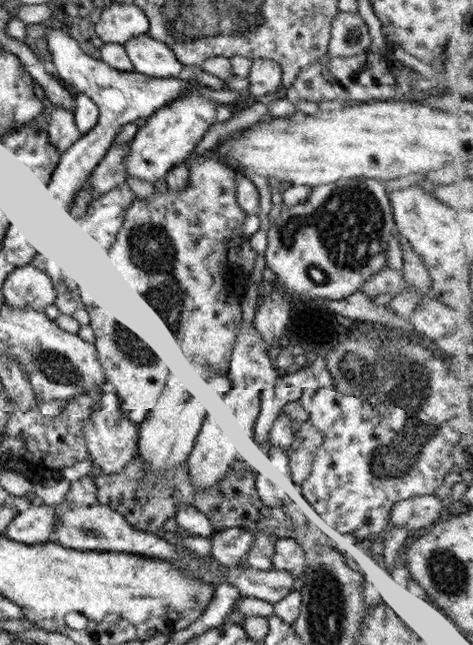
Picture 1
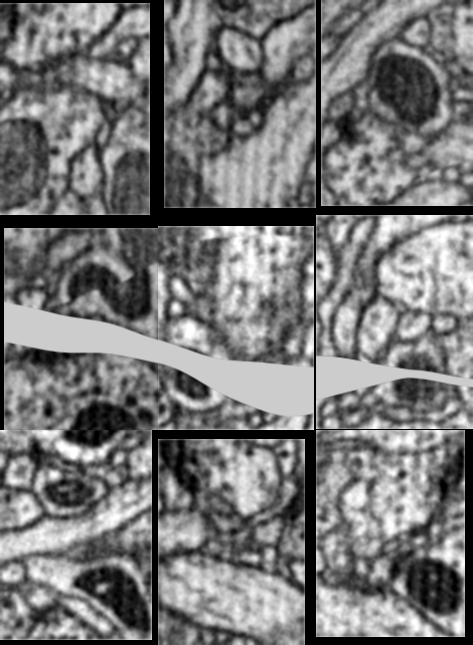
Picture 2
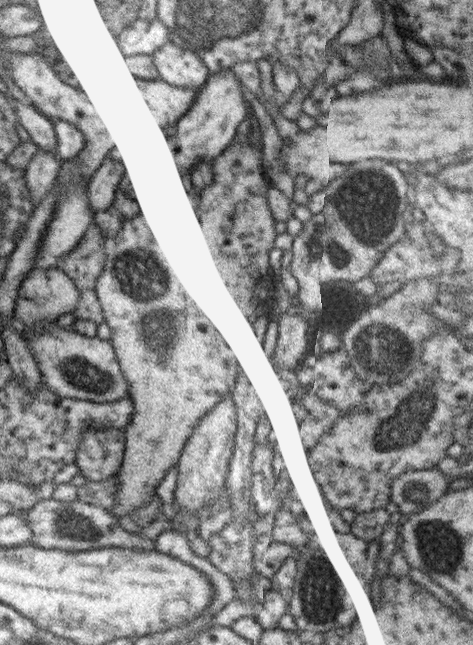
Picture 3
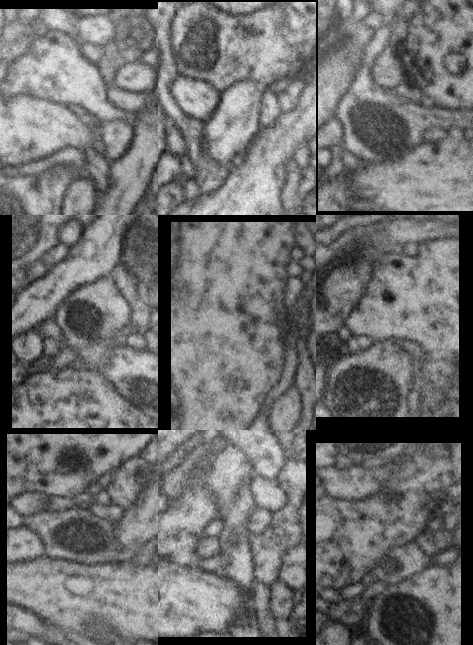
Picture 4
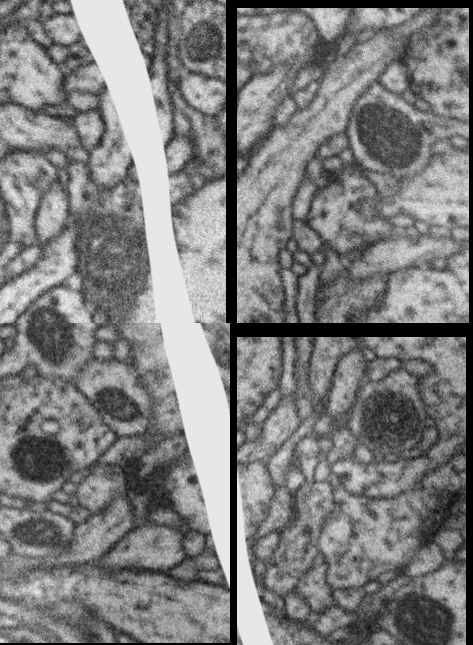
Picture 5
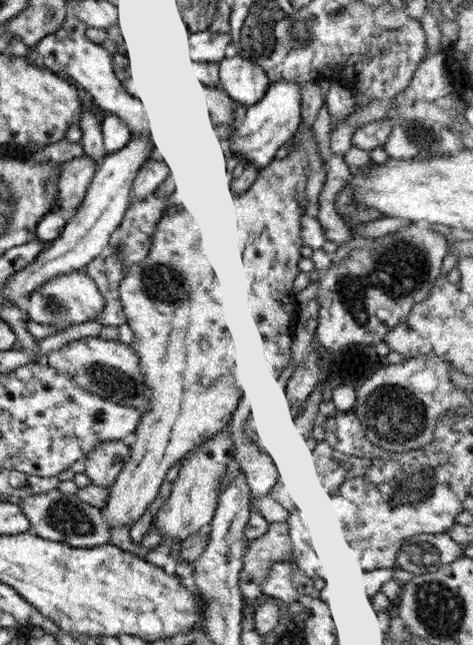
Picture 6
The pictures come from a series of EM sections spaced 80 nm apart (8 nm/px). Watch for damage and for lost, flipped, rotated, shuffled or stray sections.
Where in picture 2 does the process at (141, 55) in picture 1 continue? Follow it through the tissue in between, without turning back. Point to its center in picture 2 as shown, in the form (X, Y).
(237, 51)

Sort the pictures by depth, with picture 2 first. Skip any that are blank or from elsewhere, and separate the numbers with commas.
2, 5, 4, 6, 3, 1

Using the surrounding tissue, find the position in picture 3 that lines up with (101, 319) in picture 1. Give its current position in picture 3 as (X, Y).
(118, 320)

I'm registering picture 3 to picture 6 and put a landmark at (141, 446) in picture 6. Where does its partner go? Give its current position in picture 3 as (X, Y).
(135, 442)

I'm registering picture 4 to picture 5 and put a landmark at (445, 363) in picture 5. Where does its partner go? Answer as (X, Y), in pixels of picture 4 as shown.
(424, 341)

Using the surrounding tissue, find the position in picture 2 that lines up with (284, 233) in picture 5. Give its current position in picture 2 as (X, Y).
(301, 190)

